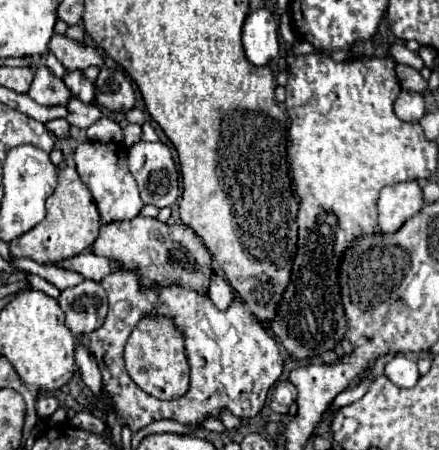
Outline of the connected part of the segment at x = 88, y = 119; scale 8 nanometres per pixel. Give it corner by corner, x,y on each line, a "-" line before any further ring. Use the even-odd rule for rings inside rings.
72,98
66,104
66,108
68,108
66,120
70,122
70,126
76,126
76,128
88,128
104,116
102,108
98,108
96,104
84,104
78,98

